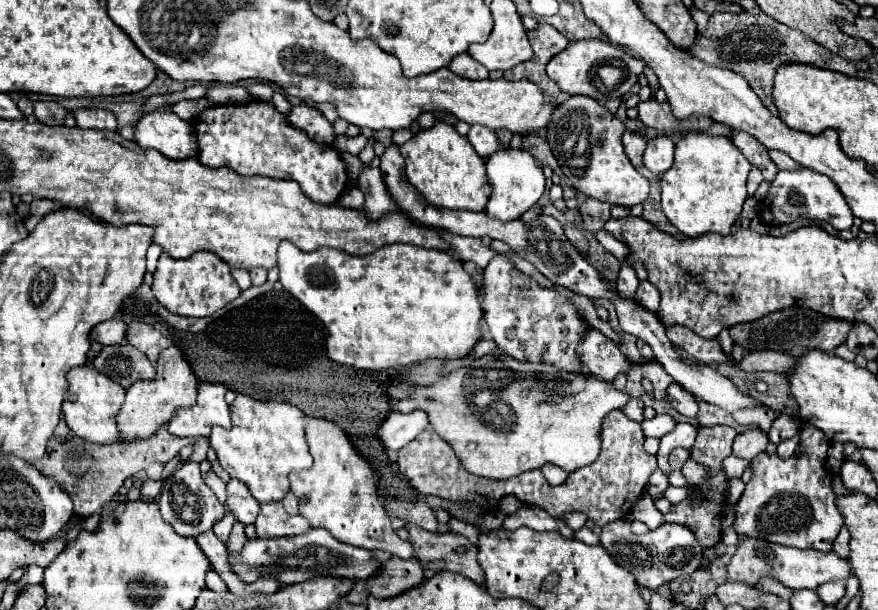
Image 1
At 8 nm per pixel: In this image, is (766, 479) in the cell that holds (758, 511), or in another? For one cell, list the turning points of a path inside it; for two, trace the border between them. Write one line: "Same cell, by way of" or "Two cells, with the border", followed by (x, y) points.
Same cell, by way of (753, 508), (770, 490)

